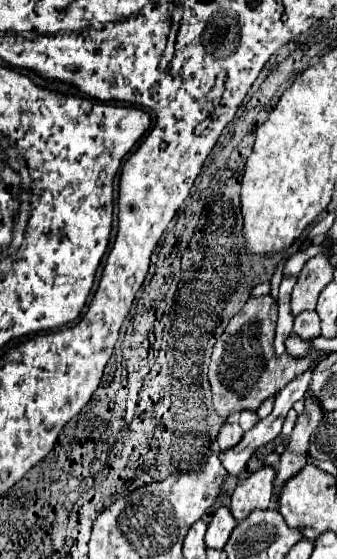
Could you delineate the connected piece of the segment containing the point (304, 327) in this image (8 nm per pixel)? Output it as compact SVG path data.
M316 311L298 313L294 319L294 333L302 339L318 337L320 335L320 317L316 317Z

